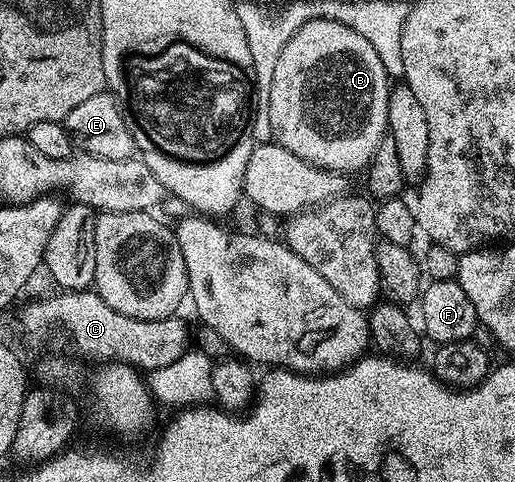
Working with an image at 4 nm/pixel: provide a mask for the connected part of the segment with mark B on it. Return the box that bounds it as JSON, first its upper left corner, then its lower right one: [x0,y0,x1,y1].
[269,20,390,174]

